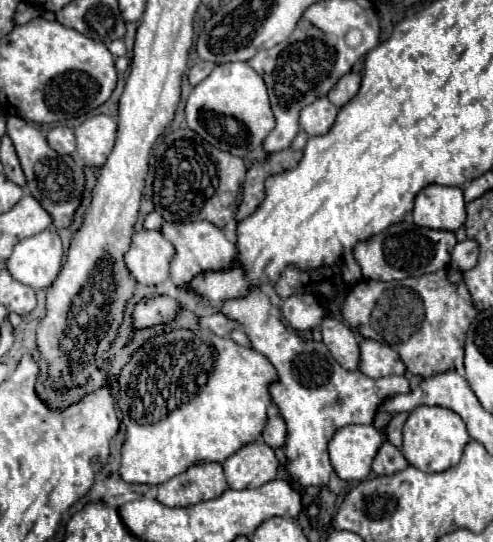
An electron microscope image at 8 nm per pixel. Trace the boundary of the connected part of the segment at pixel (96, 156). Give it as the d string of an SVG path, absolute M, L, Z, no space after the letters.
M92 115L74 129L78 155L88 167L102 167L116 143L116 121L108 115Z

